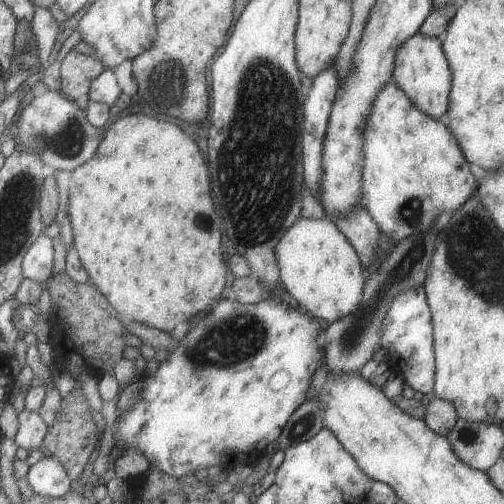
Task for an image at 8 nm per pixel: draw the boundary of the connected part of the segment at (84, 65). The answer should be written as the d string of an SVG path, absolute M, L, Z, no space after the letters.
M75 50L69 52L62 60L60 68L60 91L75 100L83 110L90 104L90 82L105 69L101 62L92 55L84 55Z

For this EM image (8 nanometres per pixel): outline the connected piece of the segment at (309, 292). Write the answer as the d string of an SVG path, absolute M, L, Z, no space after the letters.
M297 218L277 241L273 254L279 269L279 280L285 291L299 303L300 309L310 316L321 320L326 325L335 322L337 318L351 314L359 306L364 284L363 276L361 276L363 268L347 238L339 232L330 219Z

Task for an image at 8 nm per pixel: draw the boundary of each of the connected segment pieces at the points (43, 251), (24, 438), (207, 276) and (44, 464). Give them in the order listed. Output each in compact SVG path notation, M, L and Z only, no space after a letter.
M40 235L39 240L33 243L24 258L23 276L25 279L43 283L53 274L53 262L55 262L55 244L52 237Z
M25 408L17 418L19 428L13 438L16 446L23 447L27 451L44 447L50 427L49 424L41 418L41 414Z
M133 114L131 116L123 116L109 125L101 137L101 142L93 156L73 171L73 180L70 188L70 214L73 222L74 230L74 246L79 250L81 262L83 262L83 270L87 273L89 281L98 289L98 291L106 298L119 316L124 321L136 322L145 326L170 332L183 322L187 322L189 318L195 316L198 312L214 304L221 297L221 292L225 288L225 278L229 272L226 254L221 251L221 224L219 224L219 216L213 210L211 204L211 196L209 196L209 176L207 176L207 168L205 162L201 158L201 152L197 148L197 144L183 134L181 128L177 128L171 122L165 120L155 120L144 114Z
M57 457L45 458L30 467L27 478L34 493L47 498L61 498L71 492L73 480Z

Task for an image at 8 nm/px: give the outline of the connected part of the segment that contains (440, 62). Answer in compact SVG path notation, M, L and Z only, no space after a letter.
M417 33L407 38L395 52L392 81L397 88L403 90L409 102L425 116L437 120L439 116L445 114L449 104L448 94L451 90L451 71L441 50L441 41Z

